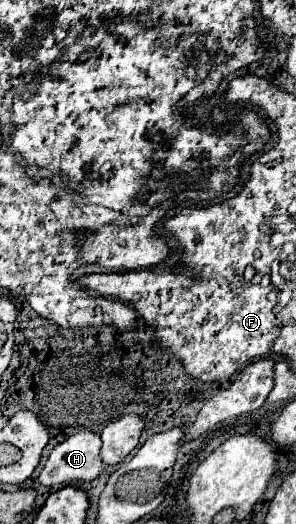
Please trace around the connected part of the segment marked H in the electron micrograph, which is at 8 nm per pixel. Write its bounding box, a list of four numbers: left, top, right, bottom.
[37,431,101,487]

